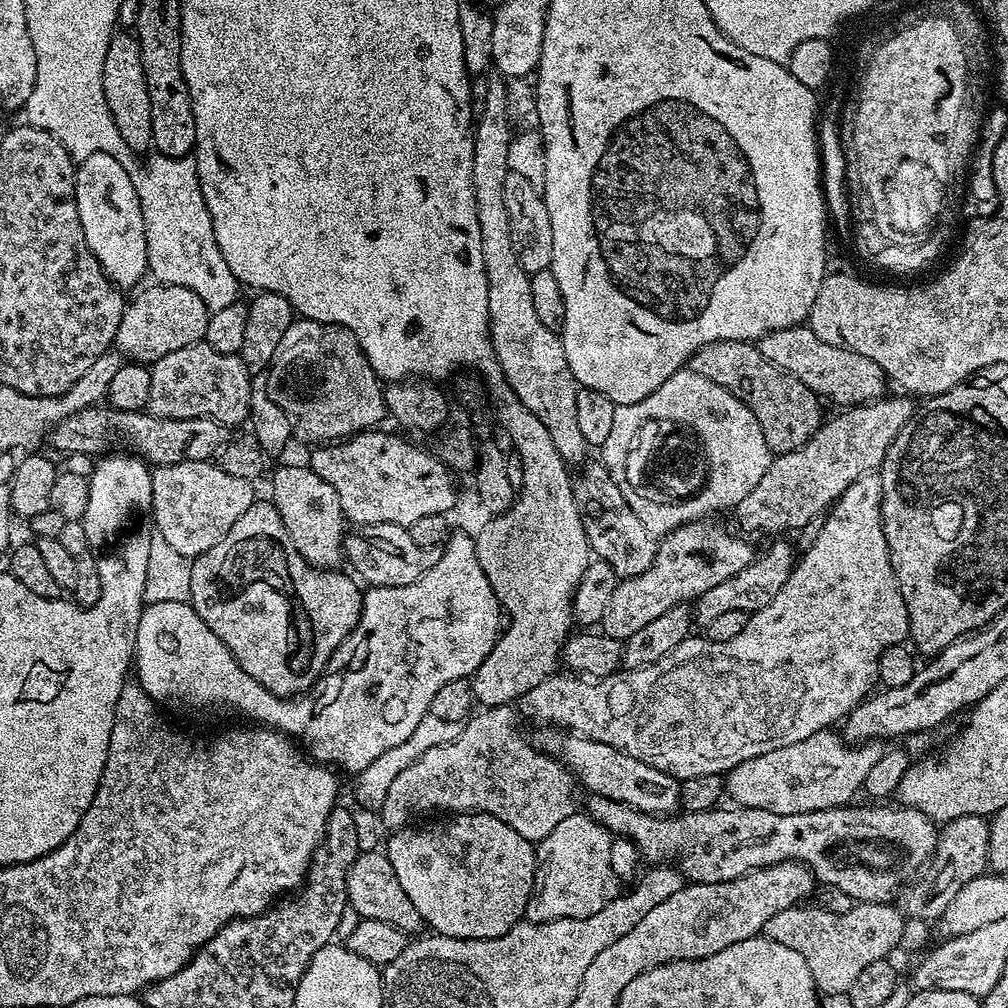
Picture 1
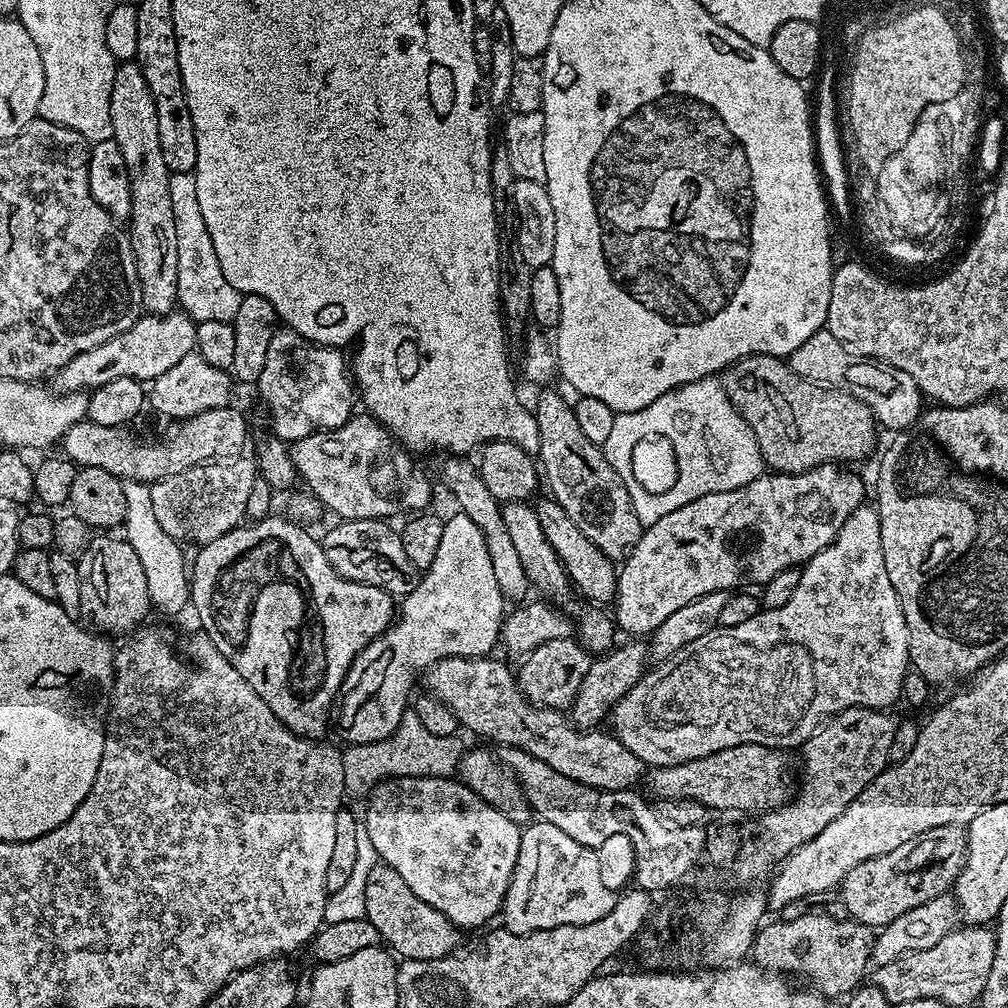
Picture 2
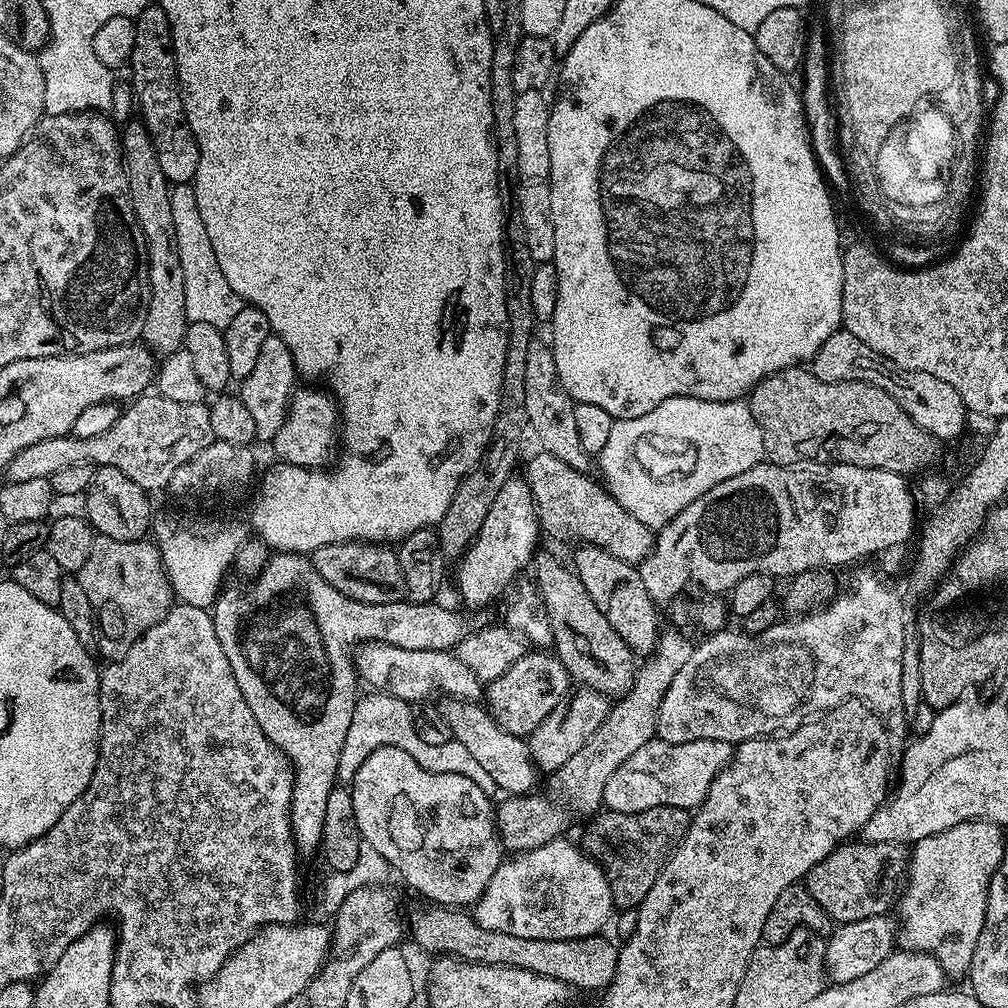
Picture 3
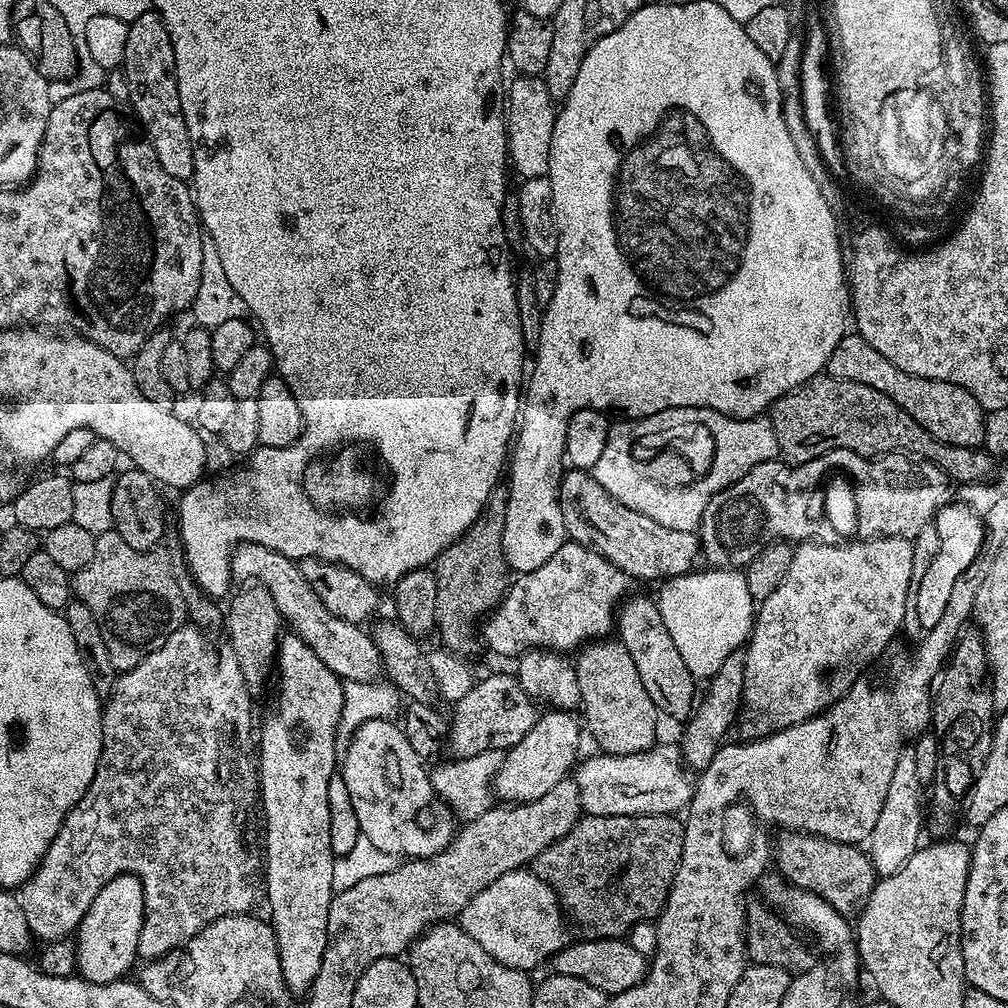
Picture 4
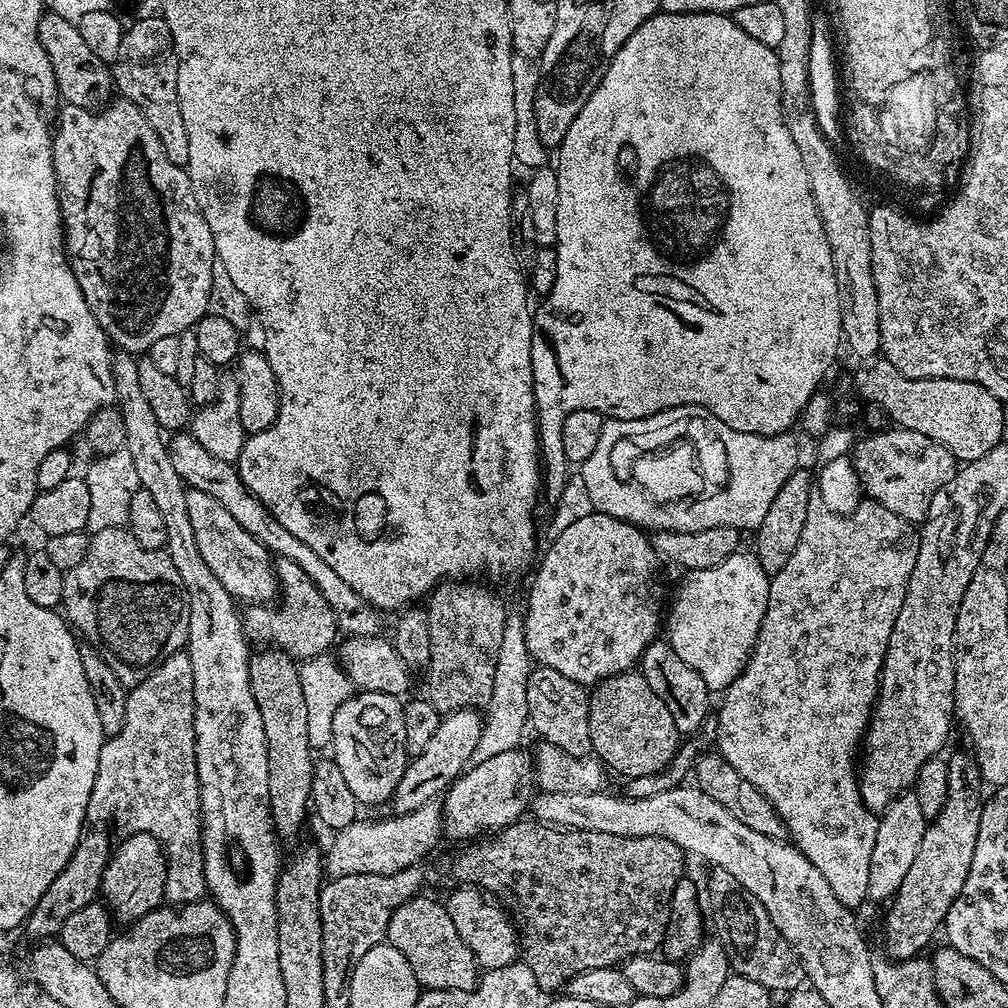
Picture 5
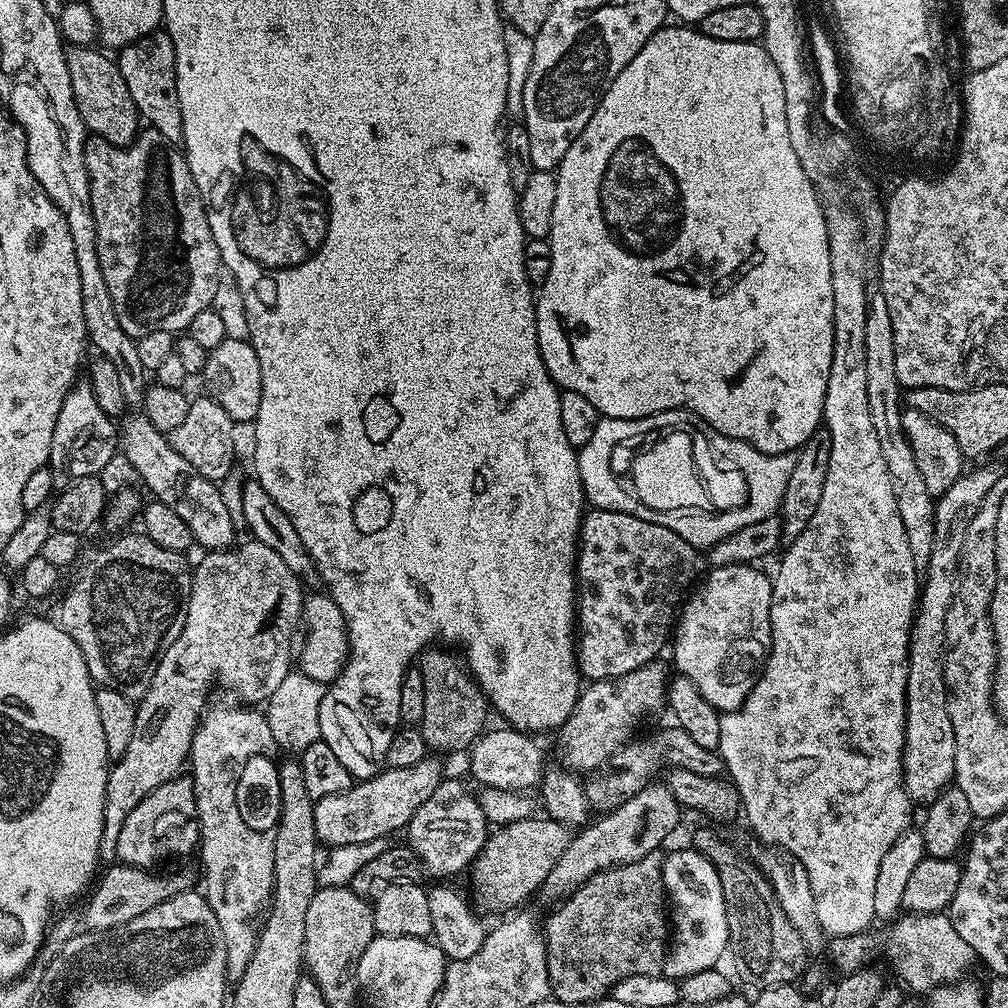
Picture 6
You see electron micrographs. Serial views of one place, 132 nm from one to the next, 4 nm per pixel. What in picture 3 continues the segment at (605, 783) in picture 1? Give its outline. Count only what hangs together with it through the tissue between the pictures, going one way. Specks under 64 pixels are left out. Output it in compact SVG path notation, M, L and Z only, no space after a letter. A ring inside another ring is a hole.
M369 640L355 649L354 663L356 675L363 683L365 680L370 687L380 692L389 692L396 700L428 702L445 696L453 700L476 702L482 696L482 681L452 650L406 650L381 640Z

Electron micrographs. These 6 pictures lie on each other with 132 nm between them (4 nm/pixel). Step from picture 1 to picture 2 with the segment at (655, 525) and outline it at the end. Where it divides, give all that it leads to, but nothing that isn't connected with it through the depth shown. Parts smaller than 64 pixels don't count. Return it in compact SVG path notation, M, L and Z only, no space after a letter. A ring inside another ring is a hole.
M709 378L683 384L681 388L662 394L662 398L654 398L654 402L648 406L648 412L650 422L686 422L686 426L708 426L708 456L698 464L681 464L684 476L680 476L680 484L676 484L668 496L640 494L640 502L634 502L633 506L644 526L658 522L658 518L666 518L666 514L678 510L678 506L686 506L686 502L694 502L694 498L746 486L765 471L766 465L758 450L758 442L742 414L738 414L730 402L719 379Z

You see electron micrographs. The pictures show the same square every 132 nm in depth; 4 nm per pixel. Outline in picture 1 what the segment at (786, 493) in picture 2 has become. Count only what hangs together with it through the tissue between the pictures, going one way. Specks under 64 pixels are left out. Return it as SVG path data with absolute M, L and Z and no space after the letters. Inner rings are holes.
M705 518L683 524L657 543L657 553L648 570L617 583L602 621L605 636L628 640L638 634L642 626L666 614L666 610L679 604L691 605L699 596L706 594L706 590L726 582L726 578L734 578L738 570L746 570L746 566L752 564L754 551L748 545L751 543L743 535L727 532L722 525L712 522Z

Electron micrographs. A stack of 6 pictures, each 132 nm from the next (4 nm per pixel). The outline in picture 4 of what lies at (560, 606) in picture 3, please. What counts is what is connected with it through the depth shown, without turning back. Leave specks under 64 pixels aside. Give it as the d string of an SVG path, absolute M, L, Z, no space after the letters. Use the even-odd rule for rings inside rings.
M614 638L589 641L575 659L584 726L605 755L645 752L657 743L660 711L639 677L638 666L623 643Z

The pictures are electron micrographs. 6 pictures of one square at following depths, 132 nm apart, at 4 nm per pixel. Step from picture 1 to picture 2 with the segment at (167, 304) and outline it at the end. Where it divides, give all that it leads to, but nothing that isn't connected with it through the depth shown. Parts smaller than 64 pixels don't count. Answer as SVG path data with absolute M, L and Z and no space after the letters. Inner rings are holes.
M173 310L166 313L165 316L141 315L130 330L102 342L102 346L94 346L94 350L86 350L70 362L66 362L61 368L54 373L54 385L57 393L79 392L84 389L91 390L102 386L102 382L111 382L113 378L134 378L141 382L151 382L158 378L159 375L165 374L170 366L175 366L182 358L196 351L196 326L195 320L191 320L187 314L179 310Z

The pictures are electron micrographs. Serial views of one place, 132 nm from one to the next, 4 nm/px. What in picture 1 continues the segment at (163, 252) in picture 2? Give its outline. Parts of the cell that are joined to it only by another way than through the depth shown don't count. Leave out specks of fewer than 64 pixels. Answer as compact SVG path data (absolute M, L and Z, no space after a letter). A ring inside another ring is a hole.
M113 31L102 62L102 90L106 106L114 118L114 126L118 126L118 134L122 134L122 145L140 154L144 147L147 149L152 143L150 94L146 90L146 74L142 70L140 43L131 31Z

